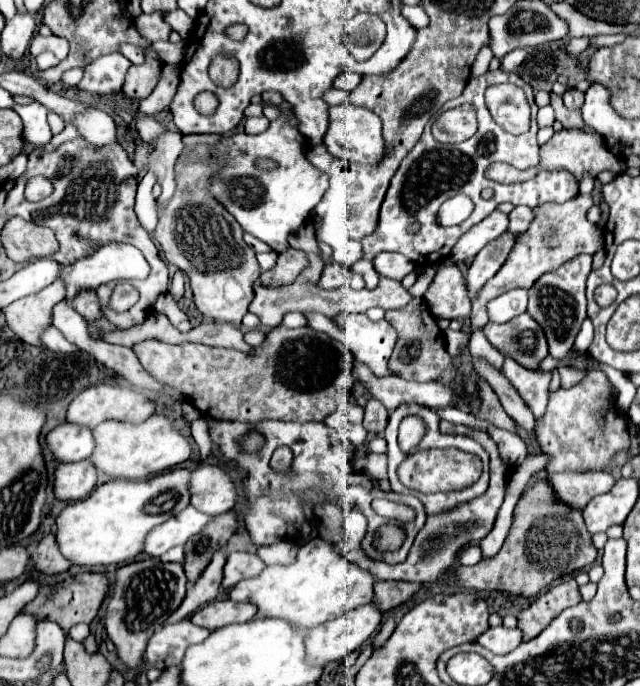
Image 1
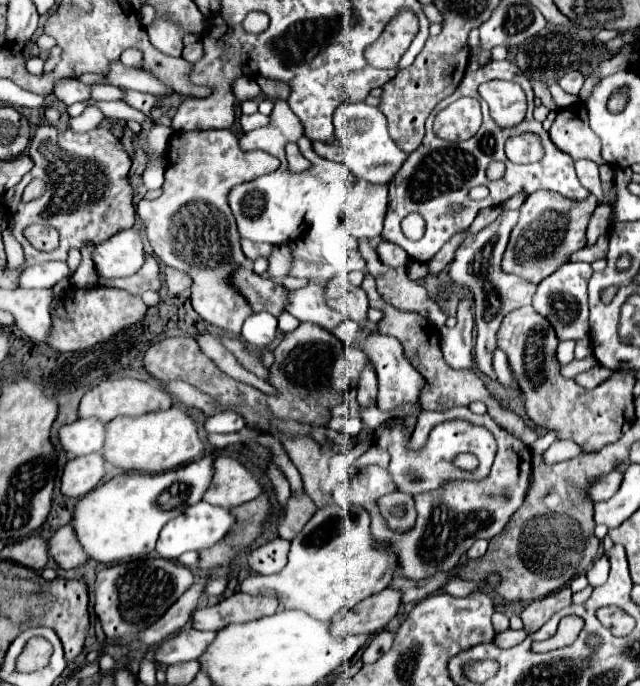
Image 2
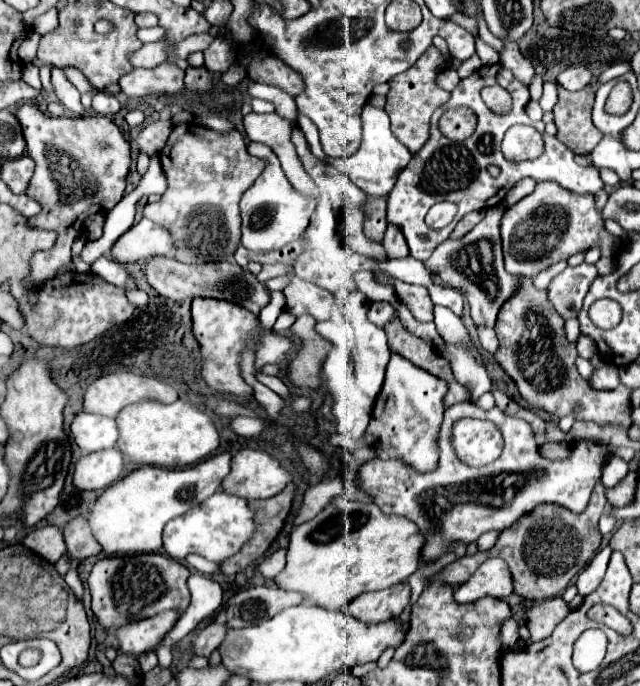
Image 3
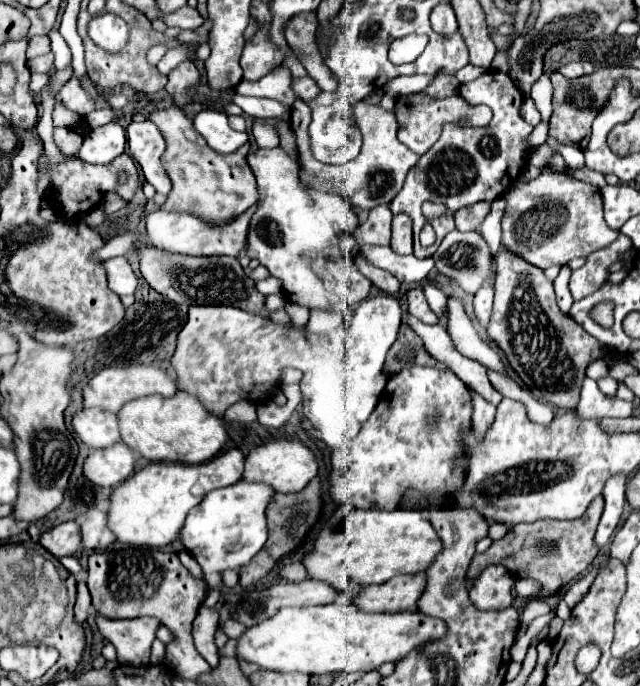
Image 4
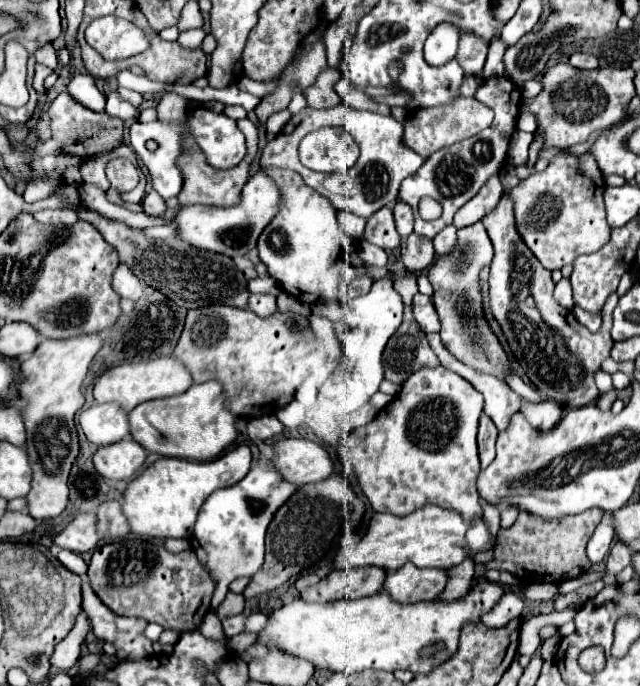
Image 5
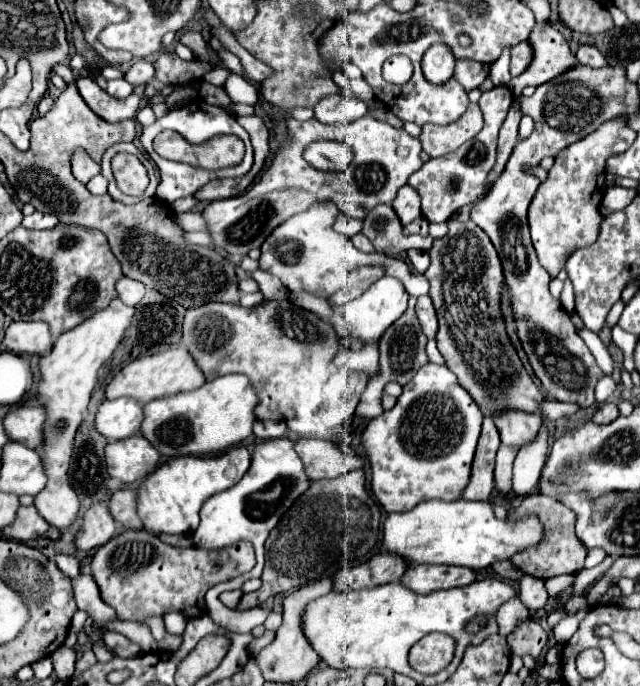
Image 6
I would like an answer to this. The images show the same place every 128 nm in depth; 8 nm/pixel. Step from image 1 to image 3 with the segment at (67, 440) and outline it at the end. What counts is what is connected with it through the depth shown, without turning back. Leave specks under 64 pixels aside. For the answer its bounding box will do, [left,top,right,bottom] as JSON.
[70,401,118,454]

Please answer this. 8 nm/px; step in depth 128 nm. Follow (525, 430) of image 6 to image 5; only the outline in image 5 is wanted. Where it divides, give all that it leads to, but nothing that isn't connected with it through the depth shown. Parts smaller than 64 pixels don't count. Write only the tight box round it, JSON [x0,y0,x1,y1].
[428,334,522,430]

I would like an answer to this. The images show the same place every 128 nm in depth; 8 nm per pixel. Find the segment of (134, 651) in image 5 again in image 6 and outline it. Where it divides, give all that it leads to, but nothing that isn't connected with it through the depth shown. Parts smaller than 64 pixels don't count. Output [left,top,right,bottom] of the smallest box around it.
[72,574,116,628]

